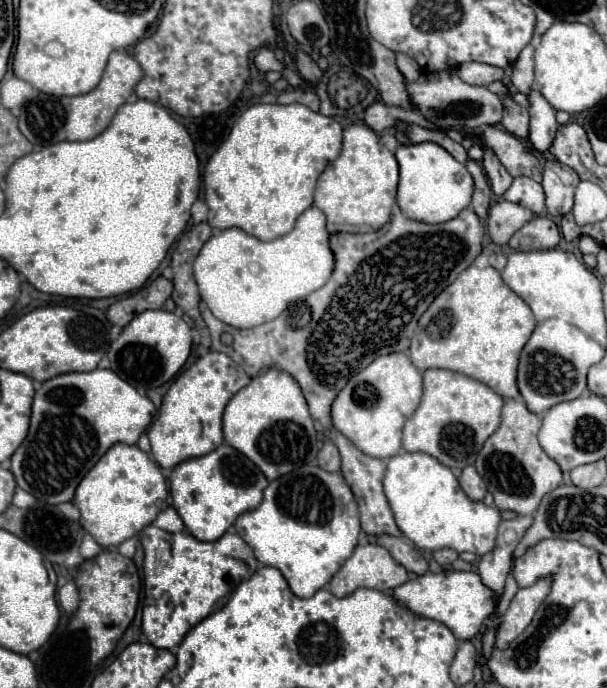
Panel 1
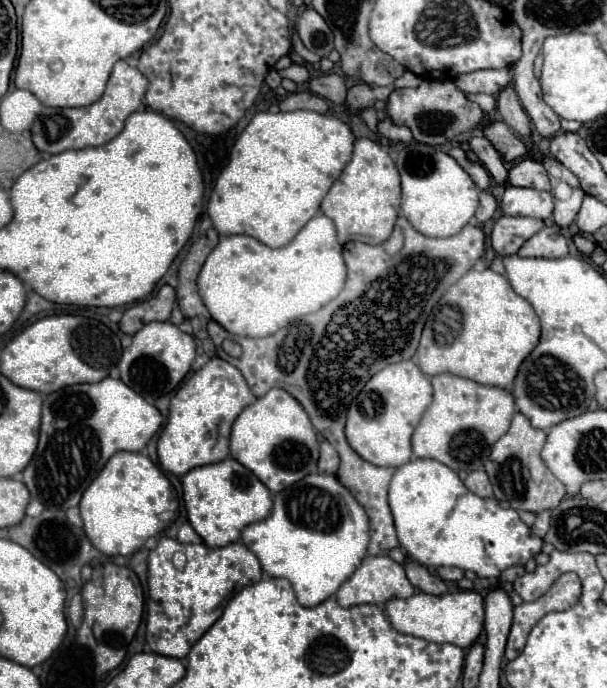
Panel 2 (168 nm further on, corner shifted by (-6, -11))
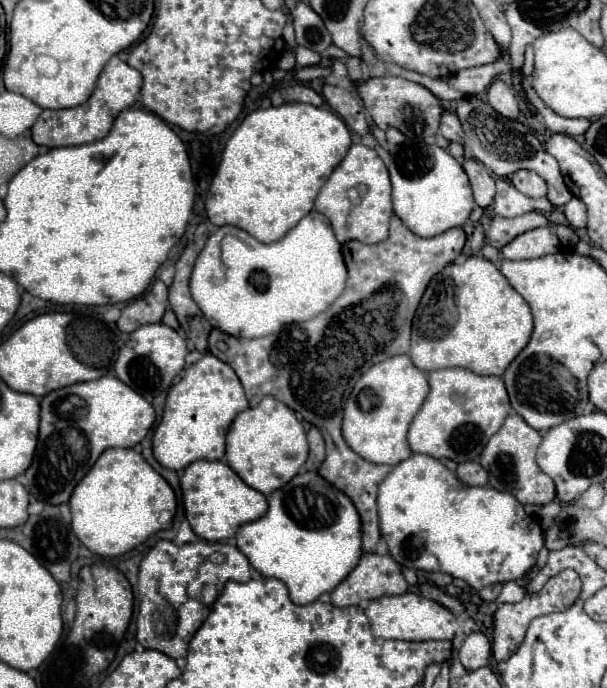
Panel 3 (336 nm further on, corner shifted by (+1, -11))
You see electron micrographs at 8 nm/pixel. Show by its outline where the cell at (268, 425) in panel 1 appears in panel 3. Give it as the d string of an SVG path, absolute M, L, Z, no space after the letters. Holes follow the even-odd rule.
M263 397L255 407L243 409L231 423L227 431L227 451L225 459L229 467L253 489L269 495L271 491L283 487L291 477L295 477L301 465L307 461L309 443L307 433L293 409L275 397Z

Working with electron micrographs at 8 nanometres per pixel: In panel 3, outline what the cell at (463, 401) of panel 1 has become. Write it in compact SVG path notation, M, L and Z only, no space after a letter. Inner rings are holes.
M433 369L433 371L423 371L427 375L427 383L429 383L429 393L427 399L423 401L423 405L419 407L417 415L413 417L411 425L409 425L409 433L407 433L407 443L411 447L413 453L425 453L431 455L435 459L453 459L457 463L467 463L467 461L477 461L483 447L487 445L487 439L499 431L499 427L503 425L511 405L509 405L509 397L503 385L501 377L485 377L485 375L475 375L469 369Z

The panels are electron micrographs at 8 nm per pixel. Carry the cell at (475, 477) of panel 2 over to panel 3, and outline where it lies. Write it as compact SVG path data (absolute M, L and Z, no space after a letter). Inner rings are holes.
M475 461L459 465L457 477L459 477L461 483L467 483L467 485L475 485L475 487L477 485L487 485L487 471Z

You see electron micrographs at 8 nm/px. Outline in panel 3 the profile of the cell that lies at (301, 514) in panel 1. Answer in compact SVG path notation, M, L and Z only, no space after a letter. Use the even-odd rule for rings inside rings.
M305 471L269 495L269 509L263 517L239 527L237 547L247 555L253 569L257 569L261 575L281 579L289 587L293 603L307 605L319 599L323 593L333 591L359 563L361 519L355 505L351 499L347 499L347 495L343 495L343 491L331 487L331 483L327 483L319 473Z

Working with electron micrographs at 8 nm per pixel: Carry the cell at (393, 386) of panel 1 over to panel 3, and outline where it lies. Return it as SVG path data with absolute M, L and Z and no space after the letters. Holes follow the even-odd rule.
M395 355L373 365L355 383L343 411L343 437L347 445L371 463L397 465L411 455L407 429L429 393L427 375L413 365L409 355Z

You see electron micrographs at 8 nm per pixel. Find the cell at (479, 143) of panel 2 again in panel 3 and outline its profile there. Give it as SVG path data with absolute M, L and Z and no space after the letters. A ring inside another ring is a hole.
M445 111L445 113L443 113L439 133L441 133L445 139L449 139L449 141L457 141L457 143L461 143L463 129L461 129L461 123L459 123L459 119L457 119L455 113L451 113L451 111Z

